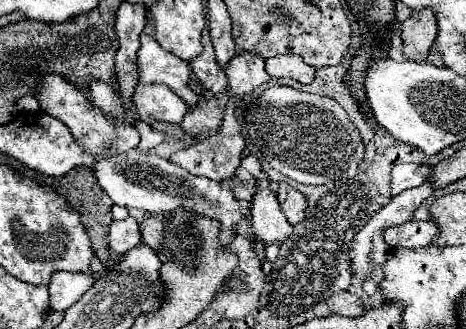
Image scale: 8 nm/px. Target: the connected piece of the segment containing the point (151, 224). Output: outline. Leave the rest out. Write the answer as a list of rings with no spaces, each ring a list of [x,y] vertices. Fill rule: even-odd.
[[[146,217],[140,225],[142,241],[150,249],[162,249],[162,231],[164,231],[164,217]]]

